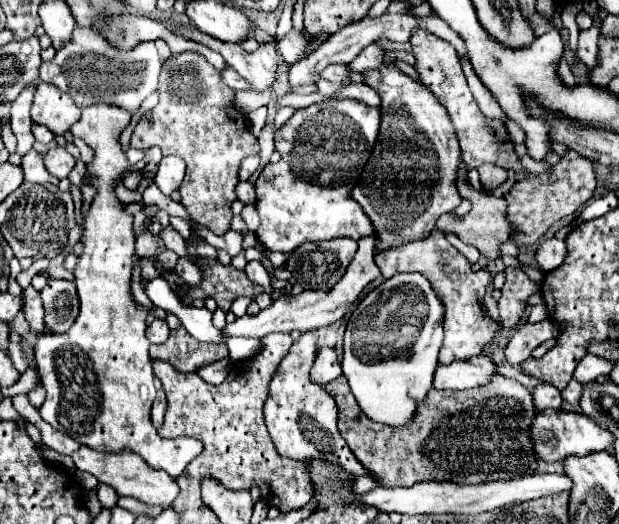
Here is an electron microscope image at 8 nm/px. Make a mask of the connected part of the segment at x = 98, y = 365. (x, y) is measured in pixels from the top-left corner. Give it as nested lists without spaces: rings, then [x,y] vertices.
[[[91,105],[83,109],[81,119],[71,127],[73,137],[81,137],[95,149],[95,157],[87,165],[87,171],[97,177],[93,181],[97,197],[83,221],[85,233],[81,243],[85,251],[73,271],[81,313],[67,333],[41,335],[35,345],[37,371],[47,391],[47,399],[39,413],[51,427],[81,445],[107,453],[131,451],[141,455],[149,467],[163,469],[177,479],[189,461],[201,453],[201,443],[189,437],[163,439],[151,425],[155,385],[149,341],[145,337],[145,319],[149,311],[137,305],[131,295],[131,257],[135,249],[133,217],[123,211],[123,203],[119,203],[113,193],[113,183],[121,179],[121,171],[129,167],[119,145],[119,135],[129,121],[131,113],[119,107]]]

